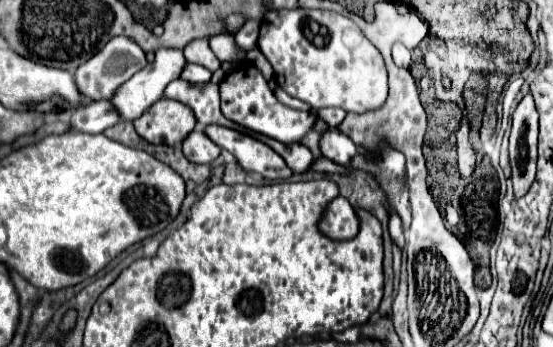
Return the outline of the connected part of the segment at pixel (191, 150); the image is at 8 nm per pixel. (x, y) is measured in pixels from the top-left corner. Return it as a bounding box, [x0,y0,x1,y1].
[183,127,221,163]

